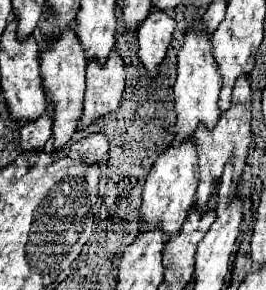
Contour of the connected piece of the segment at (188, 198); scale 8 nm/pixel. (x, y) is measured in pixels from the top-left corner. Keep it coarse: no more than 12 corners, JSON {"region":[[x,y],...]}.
{"region":[[194,141],[170,145],[146,177],[142,229],[176,237],[194,205]]}

